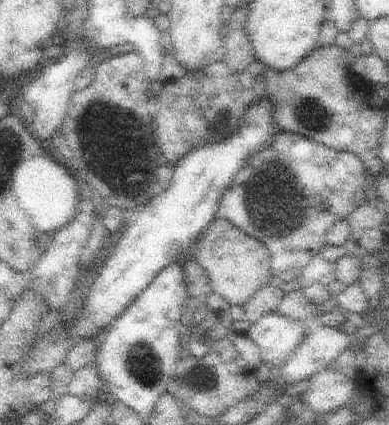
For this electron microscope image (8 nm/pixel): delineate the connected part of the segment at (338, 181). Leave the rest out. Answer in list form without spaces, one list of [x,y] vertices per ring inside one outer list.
[[[278,129],[272,143],[264,151],[252,155],[232,179],[232,183],[222,195],[220,207],[224,211],[224,217],[234,227],[268,247],[272,257],[272,281],[288,283],[294,279],[298,281],[306,265],[316,255],[320,255],[324,247],[328,247],[326,235],[332,229],[332,225],[336,225],[342,219],[348,219],[352,211],[356,211],[356,207],[364,203],[364,191],[368,185],[370,179],[366,177],[366,165],[354,153],[338,153],[314,139],[306,139],[304,135]]]

